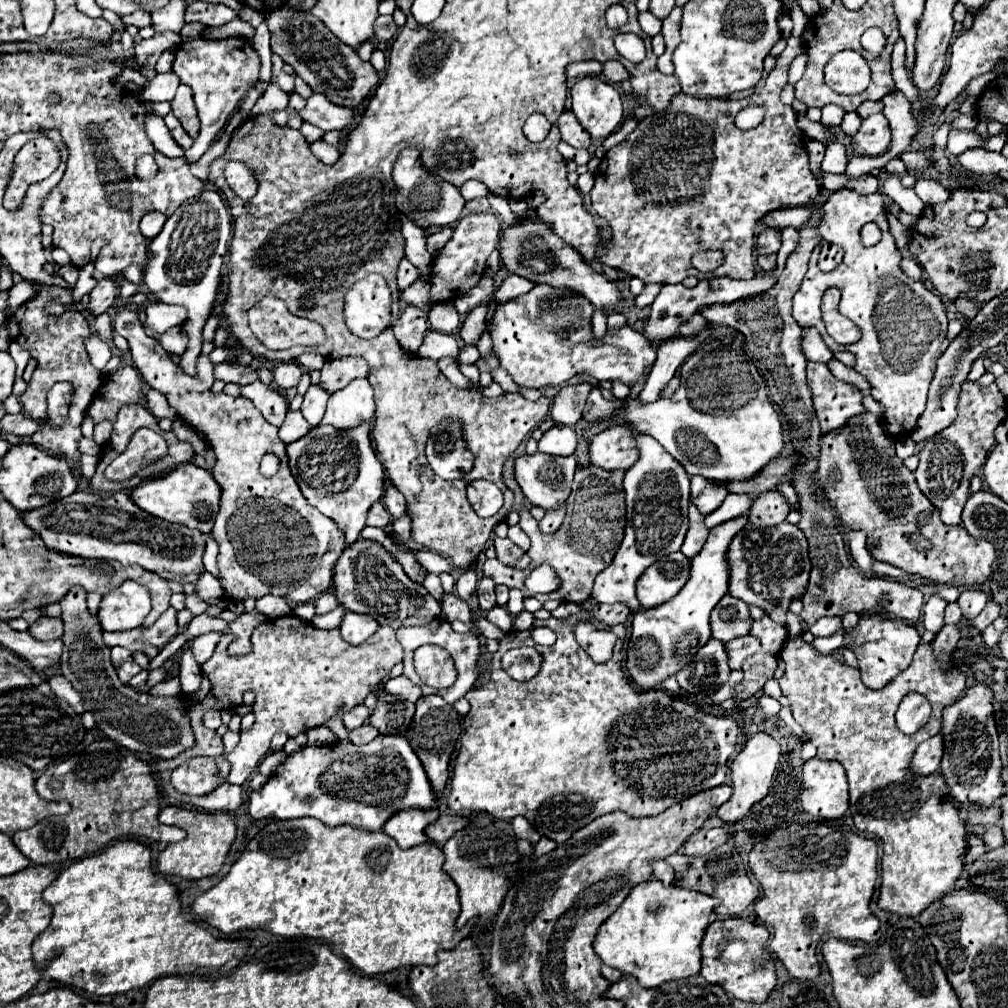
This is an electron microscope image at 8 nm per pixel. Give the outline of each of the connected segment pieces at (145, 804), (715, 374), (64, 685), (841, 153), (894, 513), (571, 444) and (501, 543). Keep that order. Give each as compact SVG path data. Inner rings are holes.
M109 739L95 741L87 753L51 765L37 779L35 787L39 797L67 799L73 807L69 815L57 817L57 821L41 821L13 835L17 849L37 865L59 865L63 861L95 855L103 851L107 843L121 837L147 837L163 843L177 843L187 837L183 829L167 827L157 819L161 809L161 787L153 777L151 763L135 757L129 749Z
M715 325L713 337L705 341L679 369L679 379L681 385L673 393L673 399L659 399L653 403L641 403L637 397L635 399L621 399L621 401L605 401L599 389L595 387L589 393L583 419L589 423L597 421L613 421L619 415L619 409L625 407L625 423L633 427L639 433L655 437L667 453L671 453L689 475L701 475L711 481L727 483L733 479L745 481L757 475L771 459L779 455L783 449L783 429L779 415L769 401L767 395L767 385L759 377L757 367L753 365L751 357L747 355L745 343L741 333L737 333L731 327Z
M59 675L59 677L53 677L51 681L49 681L49 685L51 685L51 691L57 695L57 697L61 697L61 699L65 699L79 715L83 713L83 703L81 703L81 695L73 689L73 685L69 685L69 681L65 681L65 677L63 675Z
M830 143L826 146L821 170L827 173L843 174L848 163L846 148L841 143Z
M865 411L857 417L851 417L845 425L841 425L841 429L833 429L833 433L823 435L817 477L819 477L819 487L823 489L825 499L839 513L843 527L863 529L867 533L869 551L873 559L887 561L907 573L921 575L935 583L979 587L985 581L989 581L993 573L995 547L987 539L969 537L969 533L961 525L945 525L939 519L939 511L921 493L913 473L895 455L895 441L885 433L883 423L877 415Z
M555 425L539 439L539 451L547 455L573 455L577 447L577 437L571 427Z
M495 537L493 545L495 545L495 551L497 551L497 559L499 559L503 565L513 567L515 561L523 555L523 551L521 551L513 541L509 541L509 539L499 539L499 537Z

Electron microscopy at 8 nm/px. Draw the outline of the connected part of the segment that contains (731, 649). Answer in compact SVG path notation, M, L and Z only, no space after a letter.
M745 635L745 637L739 637L739 639L733 639L733 641L725 643L725 651L727 651L727 657L729 657L729 667L731 669L741 669L743 661L749 655L757 653L759 647L761 647L759 641L751 635Z

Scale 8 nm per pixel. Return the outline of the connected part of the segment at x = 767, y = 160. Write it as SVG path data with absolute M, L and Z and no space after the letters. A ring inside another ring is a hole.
M789 37L787 39L787 49L779 55L777 59L777 65L775 69L769 73L767 81L765 81L765 89L763 93L753 93L751 97L747 99L739 99L739 101L729 101L729 99L697 99L697 97L689 97L685 93L679 93L677 97L673 97L673 101L669 103L667 109L663 109L661 113L653 113L649 117L643 117L635 131L629 133L625 137L625 141L621 141L619 145L611 147L607 151L607 155L601 159L597 171L595 171L595 187L591 189L591 203L593 203L593 209L599 217L603 217L609 227L611 227L611 239L607 243L607 247L603 247L603 253L597 257L601 263L613 267L613 269L619 269L619 271L625 271L627 275L631 277L639 277L643 283L677 283L681 281L681 277L687 277L687 275L695 275L699 279L707 277L703 273L699 273L697 269L685 269L685 271L677 271L677 261L683 261L683 259L689 259L689 255L693 255L695 251L699 249L721 249L725 253L725 263L713 271L713 277L733 277L733 279L753 279L755 277L755 259L753 259L753 245L755 245L755 237L753 237L753 229L757 227L757 223L769 213L769 211L775 211L775 209L785 209L785 207L803 207L803 205L811 205L815 201L815 197L819 195L819 191L815 193L815 177L809 173L809 161L807 161L807 151L805 151L805 135L797 129L795 125L795 113L791 107L783 105L781 99L779 99L779 93L781 89L787 85L787 71L789 71L789 63L803 53L803 41L797 39L797 37ZM751 103L757 103L757 105L765 105L765 121L753 129L753 131L741 131L735 127L733 123L733 117L741 111L741 107L745 105L751 105Z

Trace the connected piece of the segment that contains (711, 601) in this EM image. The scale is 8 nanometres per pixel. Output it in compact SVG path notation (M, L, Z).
M741 515L735 517L733 521L713 527L703 549L691 559L689 581L683 585L683 589L667 603L661 603L653 609L639 609L633 615L633 633L627 647L627 669L639 687L651 689L659 685L663 679L675 675L709 641L711 637L709 613L713 611L717 601L727 595L729 589L727 549L731 539L745 525L747 515Z

